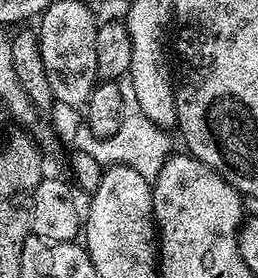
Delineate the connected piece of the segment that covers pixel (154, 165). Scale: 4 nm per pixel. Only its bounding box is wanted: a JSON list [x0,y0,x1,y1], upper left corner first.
[85,76,173,180]

